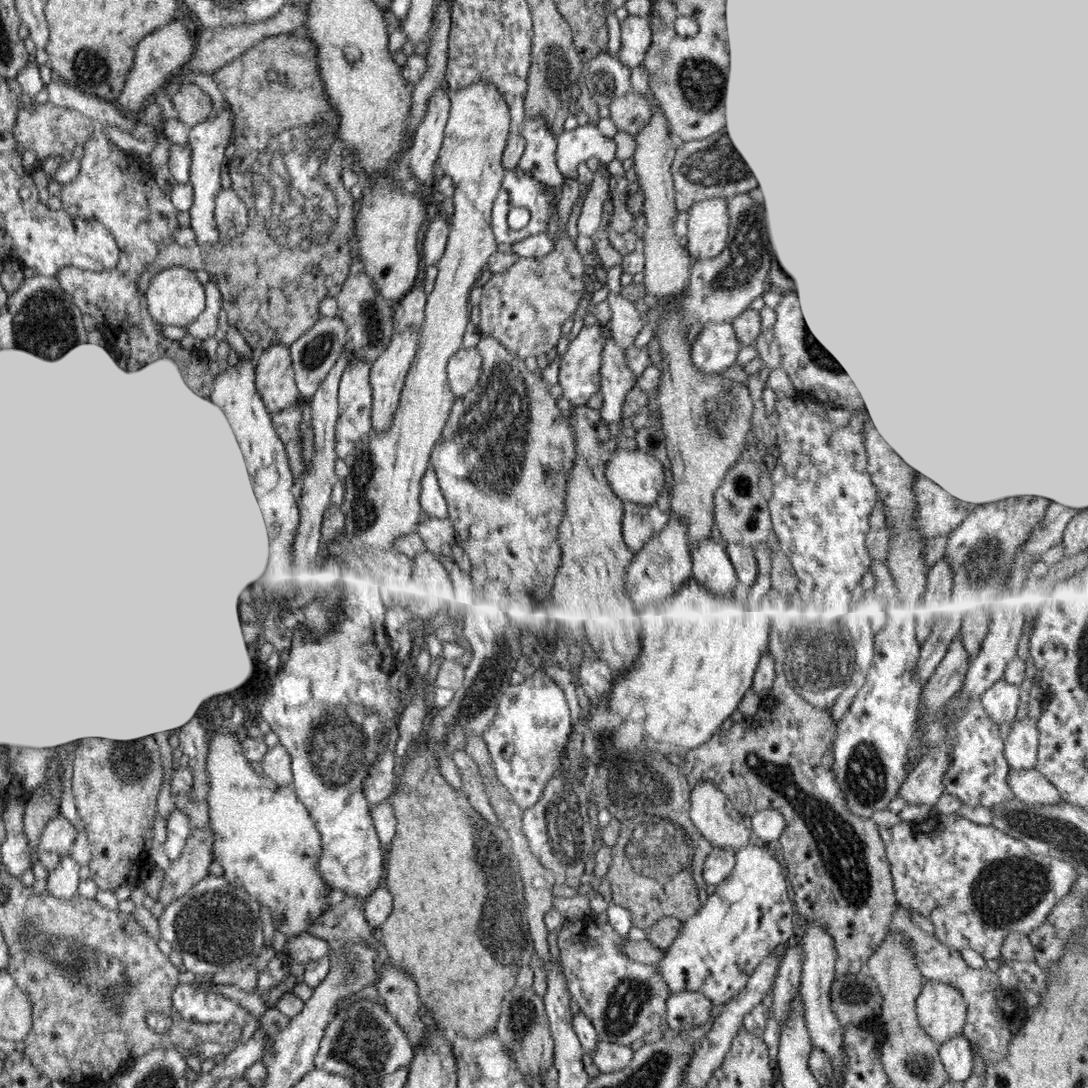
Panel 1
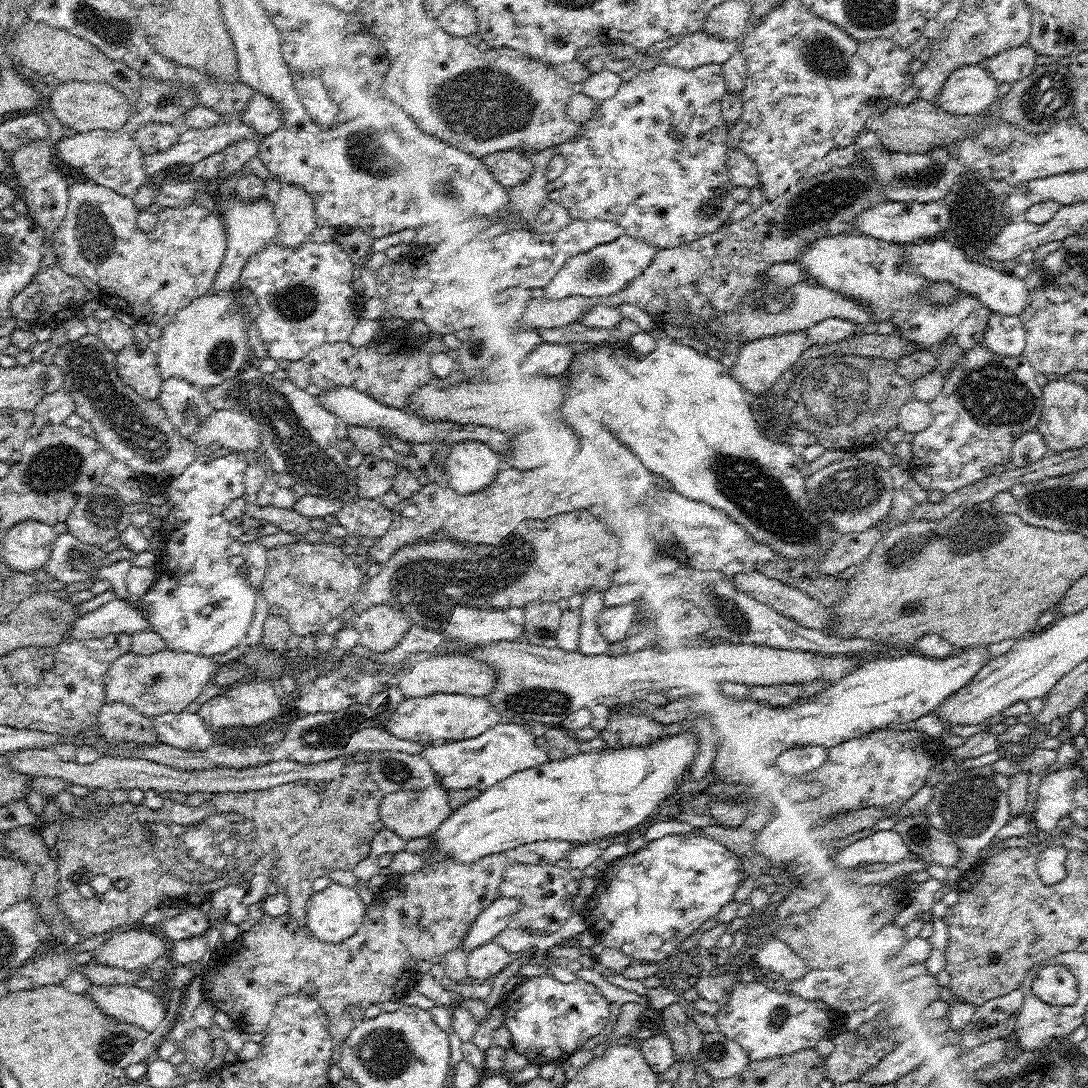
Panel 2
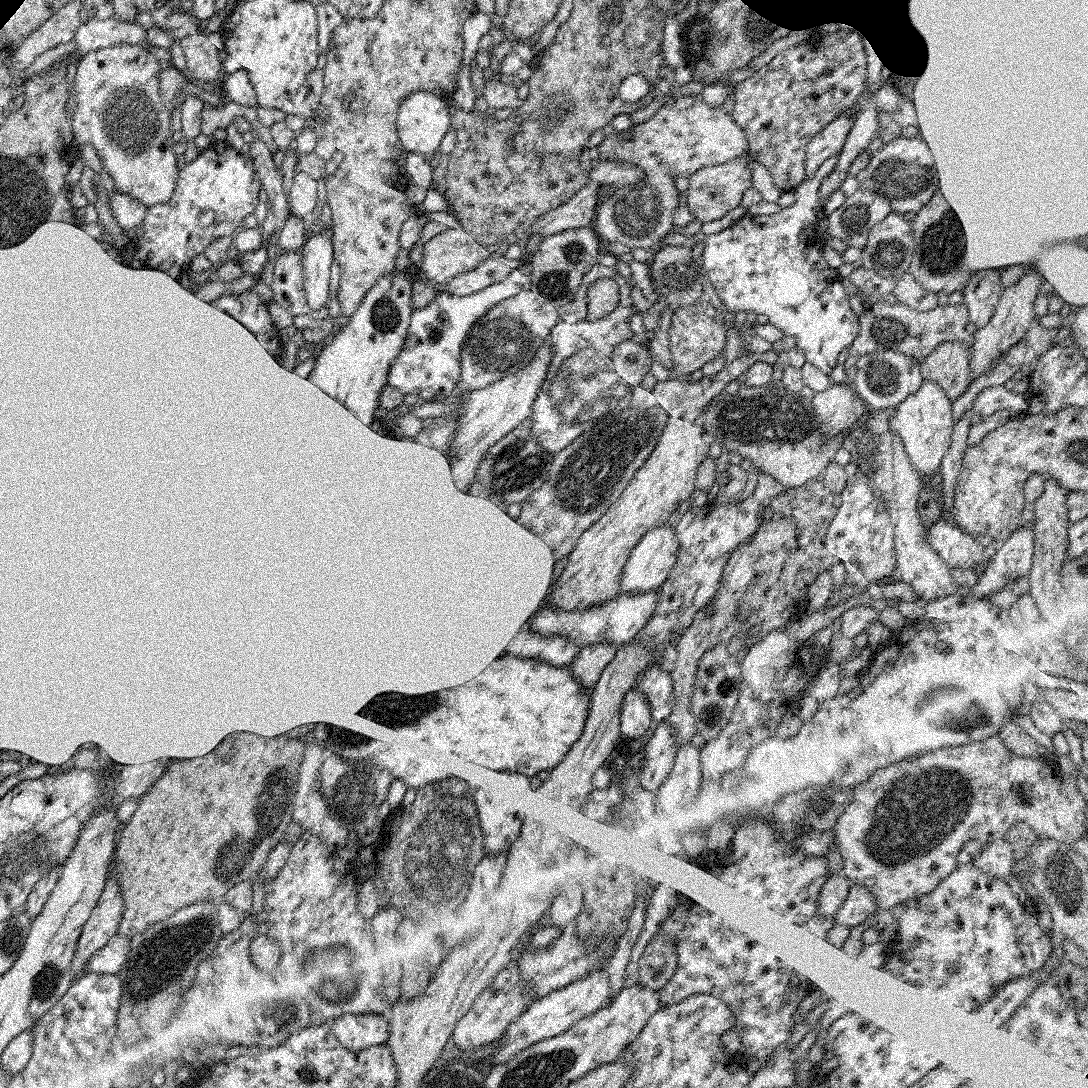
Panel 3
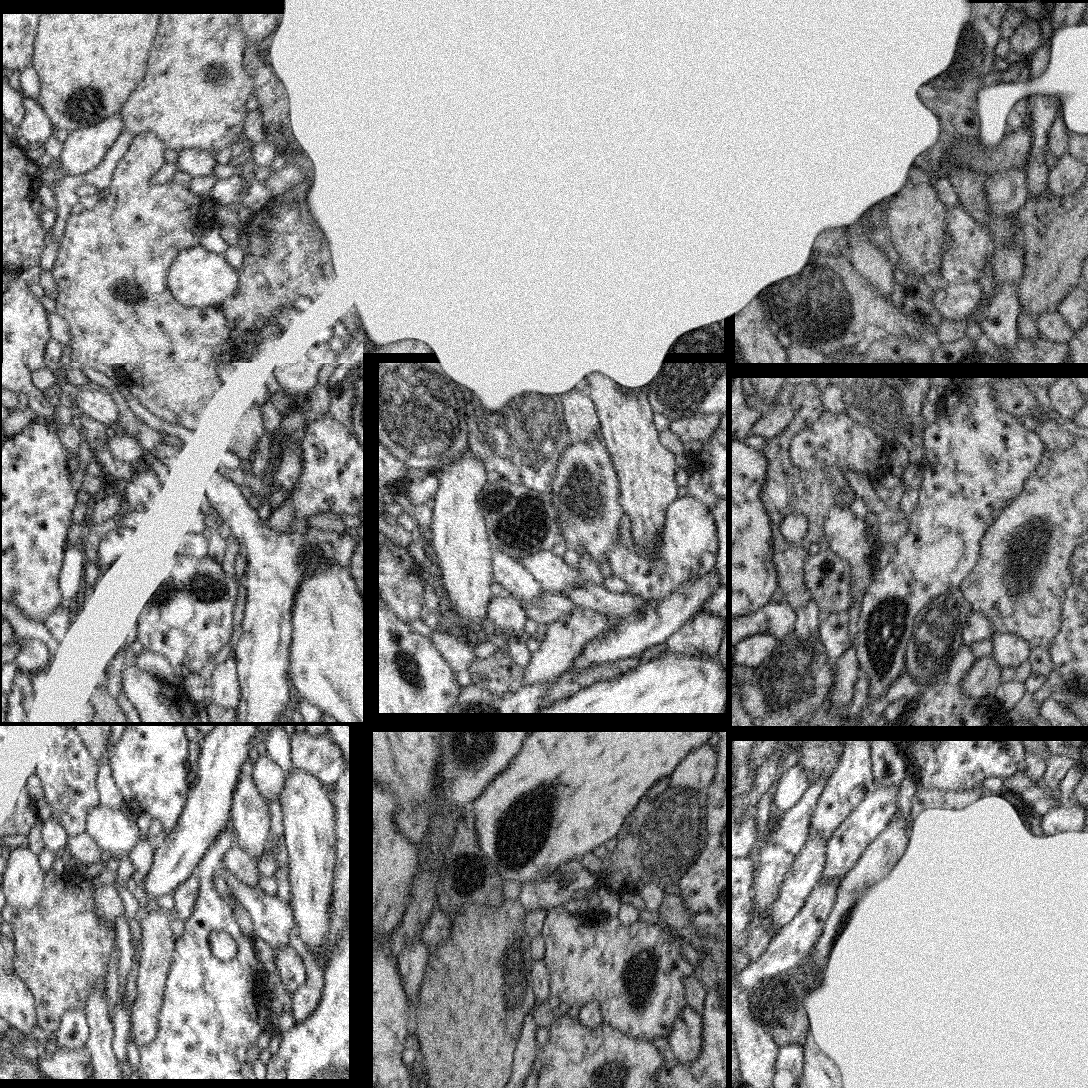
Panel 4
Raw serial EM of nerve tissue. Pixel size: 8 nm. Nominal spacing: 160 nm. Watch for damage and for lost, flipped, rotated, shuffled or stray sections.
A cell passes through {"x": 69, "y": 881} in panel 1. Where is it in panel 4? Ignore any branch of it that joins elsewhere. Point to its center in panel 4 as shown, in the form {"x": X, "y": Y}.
{"x": 67, "y": 770}

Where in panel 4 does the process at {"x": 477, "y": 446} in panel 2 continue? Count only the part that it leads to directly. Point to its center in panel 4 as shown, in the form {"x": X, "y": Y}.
{"x": 688, "y": 547}

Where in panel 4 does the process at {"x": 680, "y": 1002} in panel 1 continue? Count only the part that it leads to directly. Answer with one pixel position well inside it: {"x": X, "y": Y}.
{"x": 686, "y": 1040}

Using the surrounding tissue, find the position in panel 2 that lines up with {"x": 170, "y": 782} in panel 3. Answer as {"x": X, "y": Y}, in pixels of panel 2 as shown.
{"x": 983, "y": 626}

